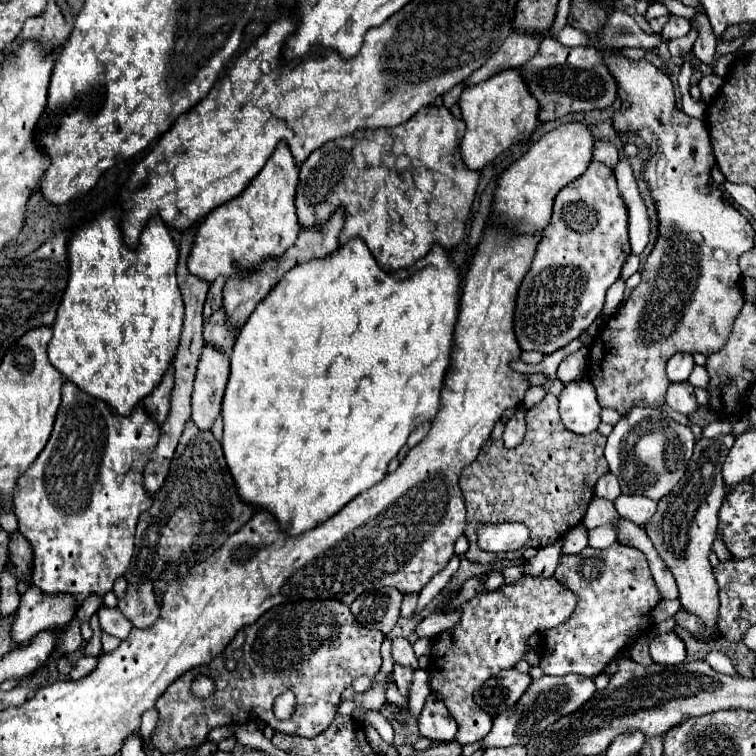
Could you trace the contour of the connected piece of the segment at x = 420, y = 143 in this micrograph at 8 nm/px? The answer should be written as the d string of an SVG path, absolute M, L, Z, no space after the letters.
M426 106L408 122L396 128L362 130L324 144L316 152L312 152L310 158L300 166L300 184L296 188L298 224L302 224L302 228L320 226L336 210L344 210L340 246L344 246L344 242L352 238L362 238L380 268L388 274L410 268L436 244L446 252L454 252L462 242L466 220L480 180L480 172L468 170L458 154L464 128L464 120L452 116L448 108Z

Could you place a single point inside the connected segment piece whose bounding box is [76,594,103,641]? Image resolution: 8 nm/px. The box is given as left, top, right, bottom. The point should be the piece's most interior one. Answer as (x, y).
(93, 602)

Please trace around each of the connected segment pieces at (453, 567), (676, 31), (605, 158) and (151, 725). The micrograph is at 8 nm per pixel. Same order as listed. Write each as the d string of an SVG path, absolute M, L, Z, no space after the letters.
M454 553L447 566L438 574L434 575L430 582L421 590L418 604L414 610L414 616L425 609L427 604L444 589L459 566L460 556Z
M670 14L668 16L668 22L662 30L662 36L666 40L674 40L674 38L680 38L680 36L686 36L690 32L690 20L684 18L684 16L676 16L676 14Z
M598 138L596 144L594 144L594 158L608 164L608 166L616 166L616 162L620 158L620 152L618 152L618 148L612 140Z
M150 710L150 712L142 714L142 728L140 728L142 740L150 742L150 736L154 732L154 728L156 728L156 722L158 722L158 712L156 710Z

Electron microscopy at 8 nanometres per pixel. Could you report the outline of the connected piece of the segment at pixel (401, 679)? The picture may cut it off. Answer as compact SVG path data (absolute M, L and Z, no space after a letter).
M396 664L394 670L392 670L392 676L394 676L394 680L396 680L398 690L400 690L402 694L406 694L406 696L408 696L408 686L410 686L410 682L412 682L412 674L414 674L412 668L404 668L404 666L400 666L400 664Z

